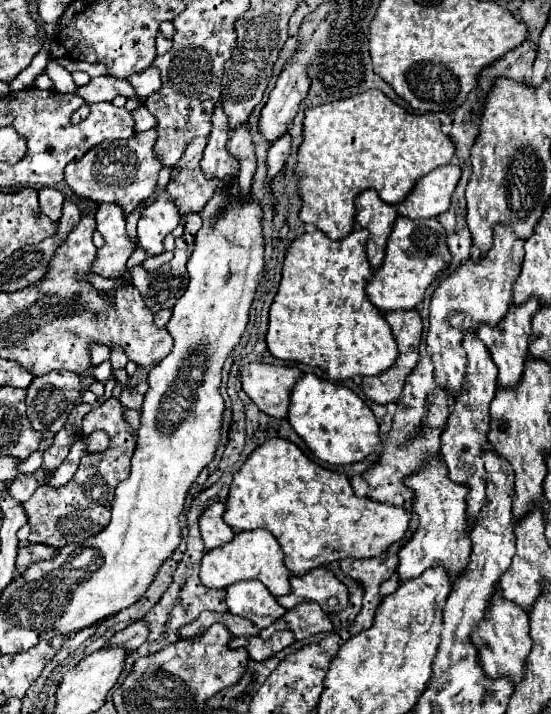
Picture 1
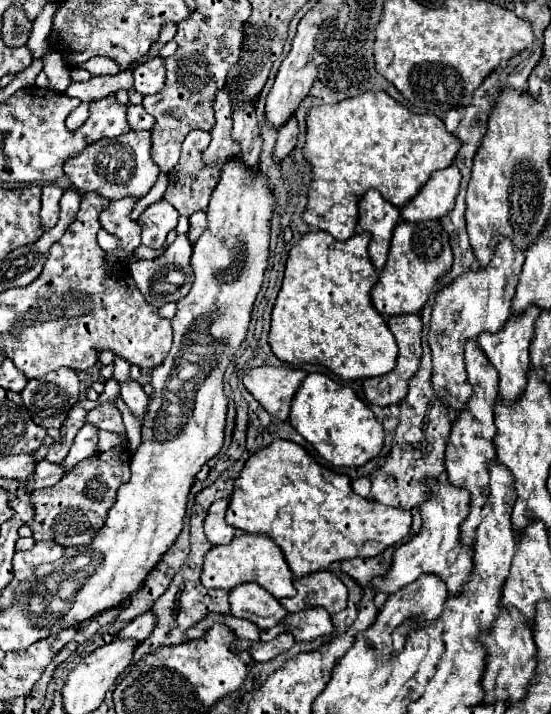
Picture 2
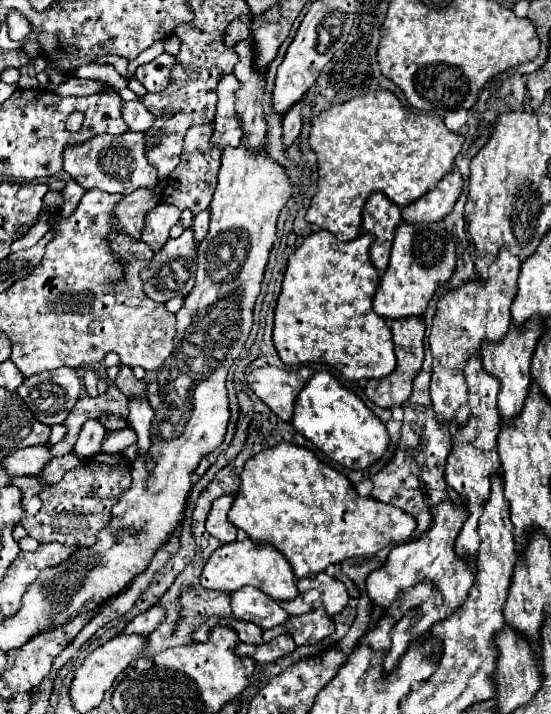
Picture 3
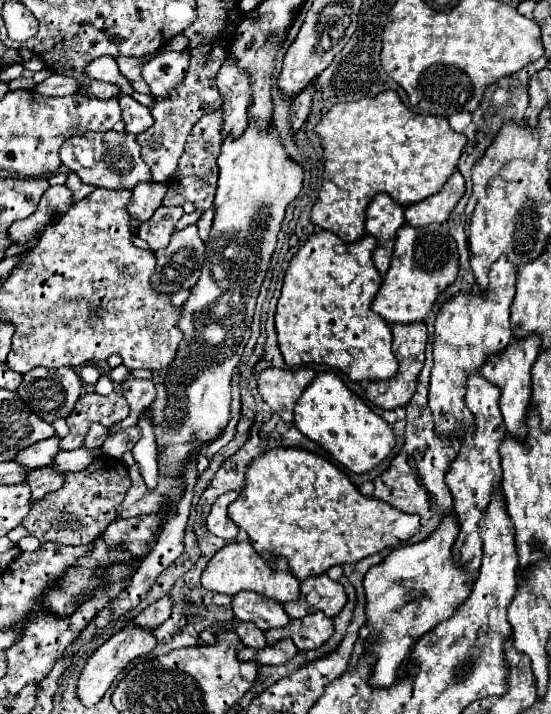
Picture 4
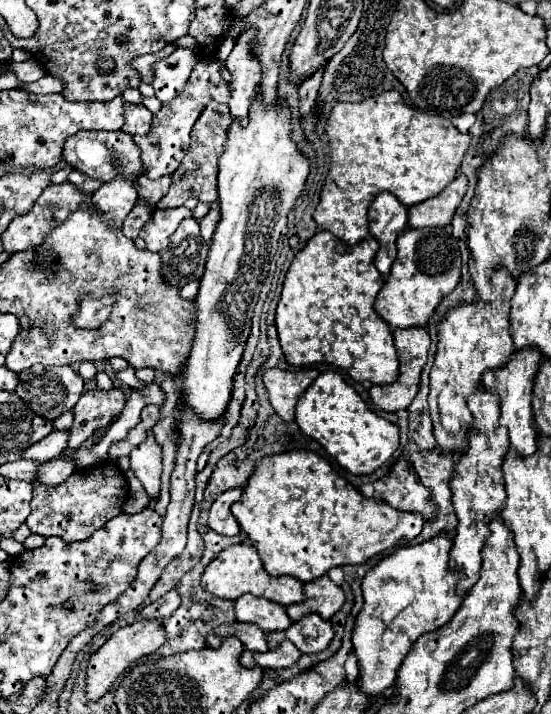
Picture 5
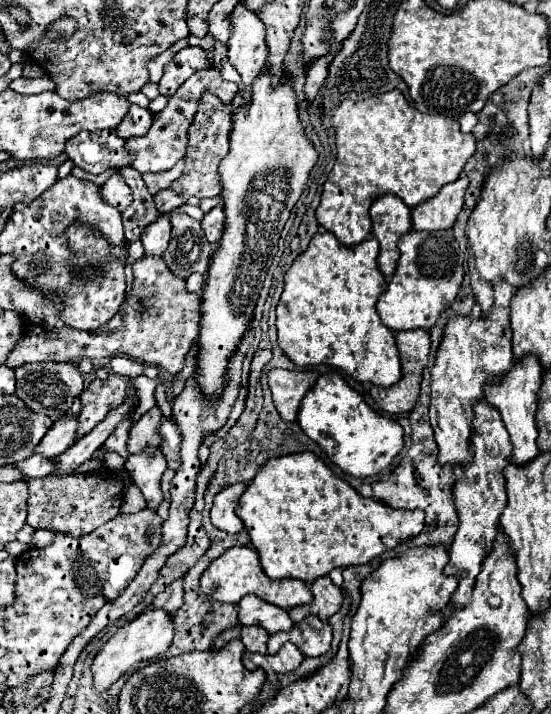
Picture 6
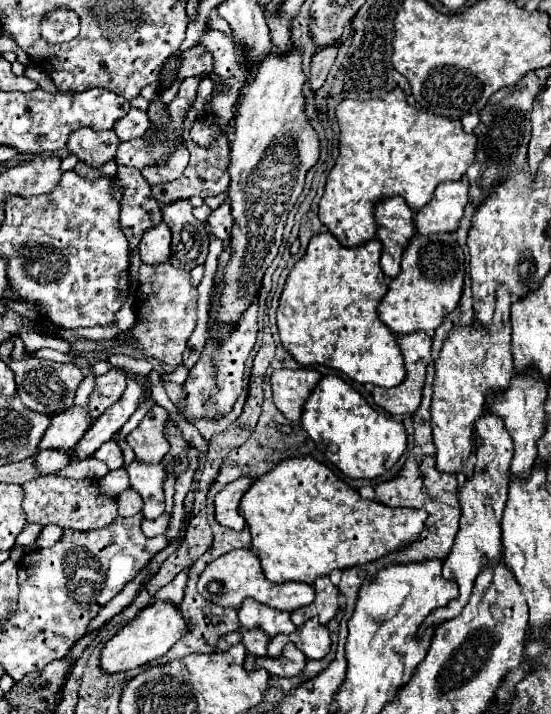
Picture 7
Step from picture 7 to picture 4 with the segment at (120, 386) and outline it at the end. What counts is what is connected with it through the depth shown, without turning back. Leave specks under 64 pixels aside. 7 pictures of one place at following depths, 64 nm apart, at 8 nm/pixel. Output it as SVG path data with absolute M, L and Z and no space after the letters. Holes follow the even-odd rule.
M92 392L84 394L72 414L68 416L70 434L62 438L62 450L76 450L84 444L84 432L88 432L88 424L104 424L110 428L112 424L124 420L128 416L128 402L121 393L112 392L102 396Z

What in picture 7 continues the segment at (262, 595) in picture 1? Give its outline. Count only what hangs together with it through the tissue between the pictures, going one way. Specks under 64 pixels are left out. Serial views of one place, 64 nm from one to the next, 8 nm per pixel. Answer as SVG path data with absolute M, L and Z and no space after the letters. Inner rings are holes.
M252 598L244 600L244 604L238 610L238 616L240 616L240 624L244 630L264 628L264 632L268 636L292 634L296 630L288 612L276 612L276 610L268 608L266 604L260 604Z

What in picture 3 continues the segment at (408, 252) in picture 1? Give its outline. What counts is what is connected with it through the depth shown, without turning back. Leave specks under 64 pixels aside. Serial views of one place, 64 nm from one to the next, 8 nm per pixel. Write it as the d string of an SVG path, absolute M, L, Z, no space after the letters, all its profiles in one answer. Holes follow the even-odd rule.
M402 222L396 228L390 264L382 276L376 296L374 312L384 320L400 320L410 316L422 316L428 308L438 286L444 286L456 268L456 244L454 238L446 232L444 222L434 224L406 224Z

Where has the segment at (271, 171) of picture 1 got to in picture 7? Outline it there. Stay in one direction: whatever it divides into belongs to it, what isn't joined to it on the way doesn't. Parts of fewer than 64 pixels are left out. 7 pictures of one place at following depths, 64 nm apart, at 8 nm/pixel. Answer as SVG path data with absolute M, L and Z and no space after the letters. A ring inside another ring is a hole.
M336 42L324 50L318 50L316 56L312 58L312 82L310 82L312 90L318 90L324 84L330 68L338 56L338 50L340 50L340 44Z

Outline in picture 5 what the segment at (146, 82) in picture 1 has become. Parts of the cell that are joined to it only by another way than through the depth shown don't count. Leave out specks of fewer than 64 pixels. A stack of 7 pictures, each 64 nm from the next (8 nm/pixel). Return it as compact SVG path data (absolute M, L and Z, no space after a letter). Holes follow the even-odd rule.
M178 48L168 58L154 64L154 90L160 102L176 98L176 92L184 88L188 76L192 74L192 64L196 64L196 48Z

